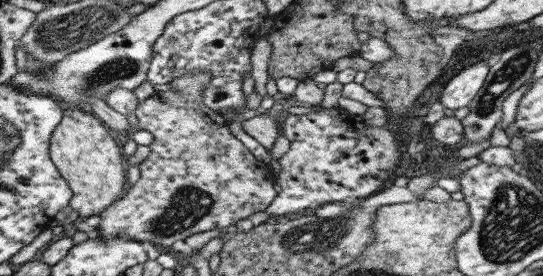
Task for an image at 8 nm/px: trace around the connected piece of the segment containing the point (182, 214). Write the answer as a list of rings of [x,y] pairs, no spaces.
[[[190,70],[189,72],[180,75],[178,79],[170,81],[170,88],[168,91],[155,93],[154,100],[145,103],[140,103],[138,109],[136,109],[135,116],[139,121],[138,128],[145,130],[153,135],[153,142],[149,145],[152,148],[152,153],[147,157],[145,162],[139,165],[140,177],[139,180],[129,189],[128,194],[124,199],[116,201],[116,203],[107,210],[100,213],[100,220],[98,223],[98,236],[109,240],[113,237],[120,236],[144,242],[152,243],[154,245],[162,245],[168,247],[175,241],[182,241],[186,239],[192,233],[202,233],[202,231],[210,231],[212,229],[228,230],[233,227],[233,224],[239,219],[244,219],[256,213],[262,211],[266,206],[272,202],[272,199],[277,195],[277,188],[275,177],[271,174],[268,164],[257,160],[251,151],[240,141],[238,141],[227,129],[225,120],[222,114],[215,112],[211,107],[208,107],[202,99],[202,90],[210,84],[210,73],[200,73],[198,70]]]

